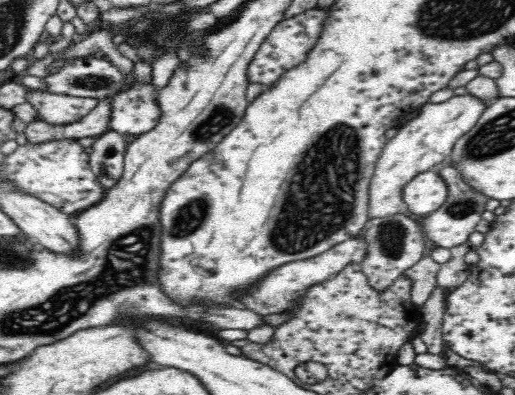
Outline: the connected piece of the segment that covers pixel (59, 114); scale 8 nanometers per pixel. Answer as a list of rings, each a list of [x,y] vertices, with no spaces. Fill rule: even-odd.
[[[30,91],[29,104],[35,107],[43,121],[49,124],[73,124],[97,108],[99,100],[41,91]]]

